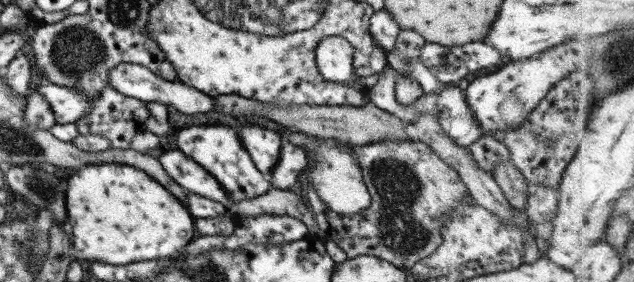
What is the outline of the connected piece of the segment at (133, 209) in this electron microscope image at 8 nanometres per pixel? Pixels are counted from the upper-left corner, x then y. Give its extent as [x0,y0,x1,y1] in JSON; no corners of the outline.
[65,163,194,264]

